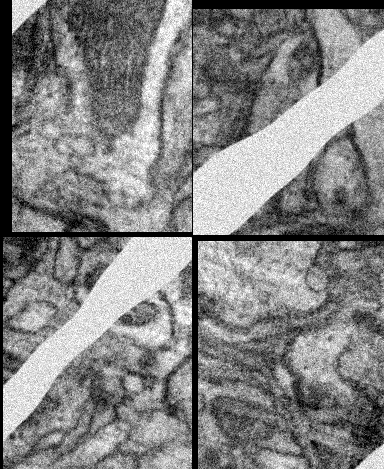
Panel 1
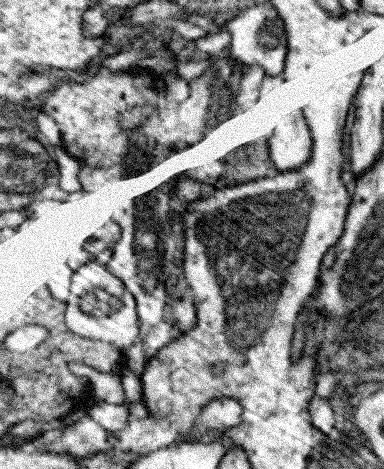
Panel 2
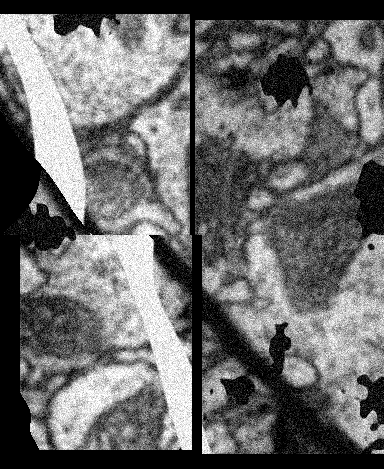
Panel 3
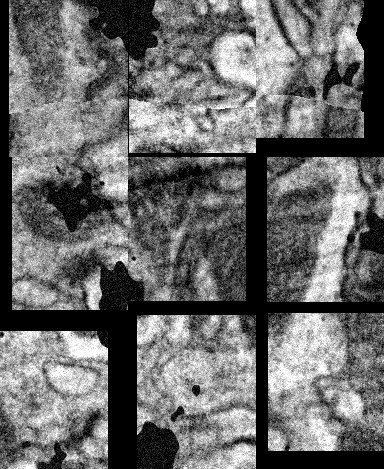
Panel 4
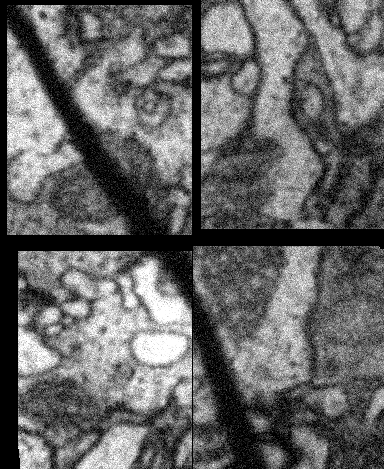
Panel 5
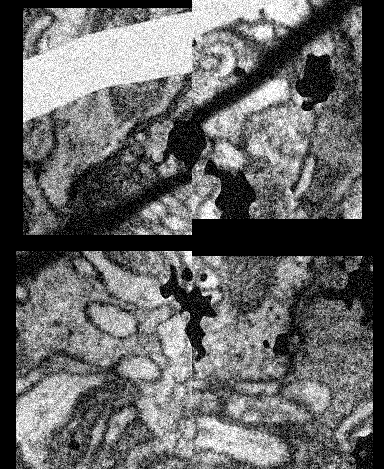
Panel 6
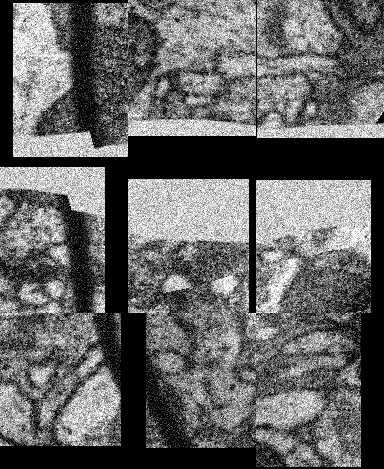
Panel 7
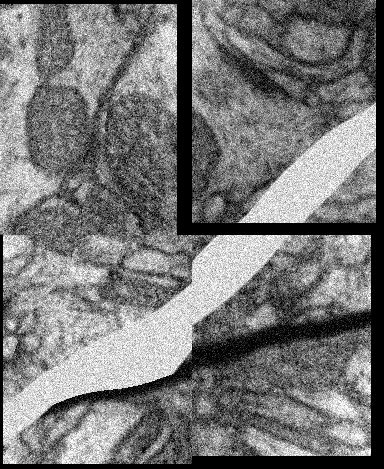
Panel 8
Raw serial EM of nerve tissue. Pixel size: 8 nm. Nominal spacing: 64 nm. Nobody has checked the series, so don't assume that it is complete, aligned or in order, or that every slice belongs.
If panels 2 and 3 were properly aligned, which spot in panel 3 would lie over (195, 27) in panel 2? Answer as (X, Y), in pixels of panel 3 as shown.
(294, 31)

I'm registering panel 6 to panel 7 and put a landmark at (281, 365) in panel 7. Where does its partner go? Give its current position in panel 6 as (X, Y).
(270, 405)

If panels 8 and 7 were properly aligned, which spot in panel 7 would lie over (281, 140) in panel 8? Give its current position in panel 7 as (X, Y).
(229, 31)

